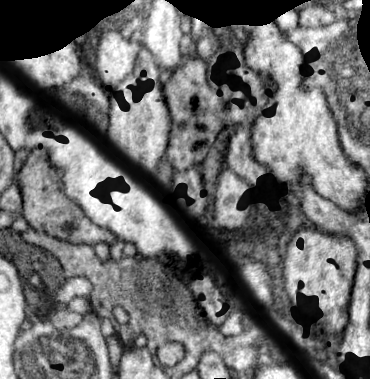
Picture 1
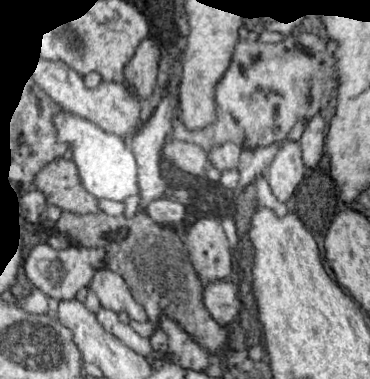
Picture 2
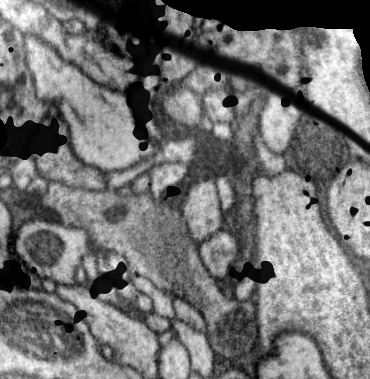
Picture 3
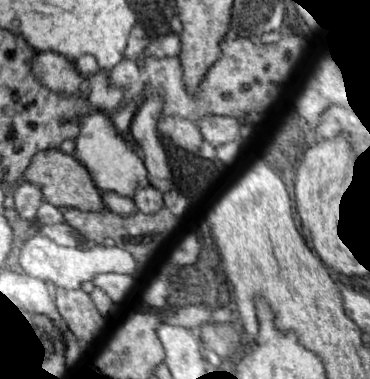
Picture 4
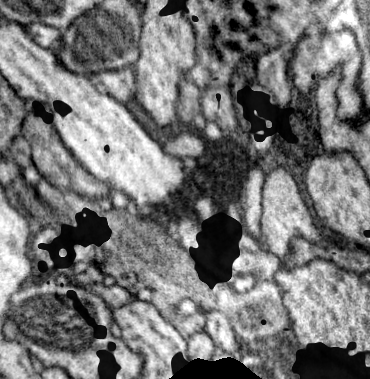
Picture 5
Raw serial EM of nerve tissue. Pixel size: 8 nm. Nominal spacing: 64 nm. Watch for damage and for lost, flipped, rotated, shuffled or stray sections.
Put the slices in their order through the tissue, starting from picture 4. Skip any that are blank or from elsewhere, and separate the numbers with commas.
4, 2, 3, 5, 1

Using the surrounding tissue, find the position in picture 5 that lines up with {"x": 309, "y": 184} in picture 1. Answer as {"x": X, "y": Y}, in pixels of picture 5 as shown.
{"x": 328, "y": 113}

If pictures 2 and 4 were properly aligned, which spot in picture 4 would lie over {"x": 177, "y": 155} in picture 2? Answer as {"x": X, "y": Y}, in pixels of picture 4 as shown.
{"x": 180, "y": 135}

